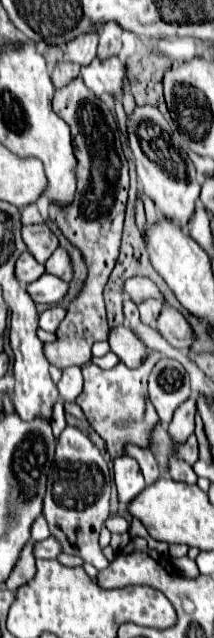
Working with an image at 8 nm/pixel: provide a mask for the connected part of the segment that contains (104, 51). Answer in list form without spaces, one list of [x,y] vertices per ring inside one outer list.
[[[108,22],[108,24],[104,24],[102,26],[102,30],[100,30],[100,46],[98,46],[98,58],[110,58],[110,56],[116,56],[118,52],[120,52],[120,48],[122,48],[122,40],[120,40],[120,36],[122,36],[122,28],[120,28],[120,24],[116,24],[116,22]]]

